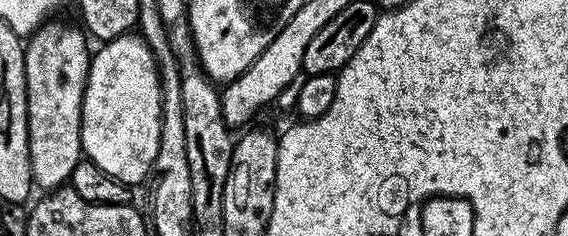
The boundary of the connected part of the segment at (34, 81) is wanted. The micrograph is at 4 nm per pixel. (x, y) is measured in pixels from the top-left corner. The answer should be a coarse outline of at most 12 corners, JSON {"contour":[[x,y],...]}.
{"contour":[[77,24],[25,42],[30,166],[42,191],[83,160],[92,56]]}

